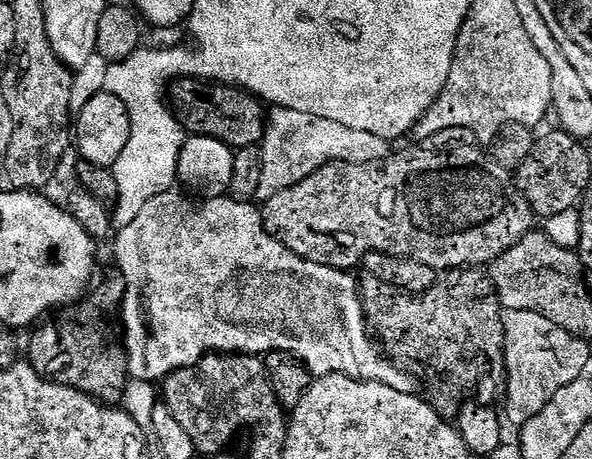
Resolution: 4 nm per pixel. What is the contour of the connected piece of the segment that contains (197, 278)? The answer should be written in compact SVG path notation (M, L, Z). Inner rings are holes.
M173 189L146 201L142 213L130 221L130 225L119 228L116 239L116 263L119 274L124 276L124 297L122 300L122 316L124 315L124 339L122 346L128 356L128 373L132 379L141 379L150 384L167 379L168 374L183 367L195 367L209 353L235 353L238 355L255 355L263 357L269 351L289 351L307 365L313 376L345 375L351 379L374 381L382 385L390 385L390 389L398 389L398 393L417 394L417 376L411 371L395 364L387 358L378 346L377 340L370 334L368 320L364 317L364 302L360 300L360 288L357 280L347 271L339 271L326 265L318 265L314 261L306 261L306 257L298 257L286 245L282 245L265 229L260 211L252 203L239 203L231 197L204 199L197 202L187 194L179 195Z

